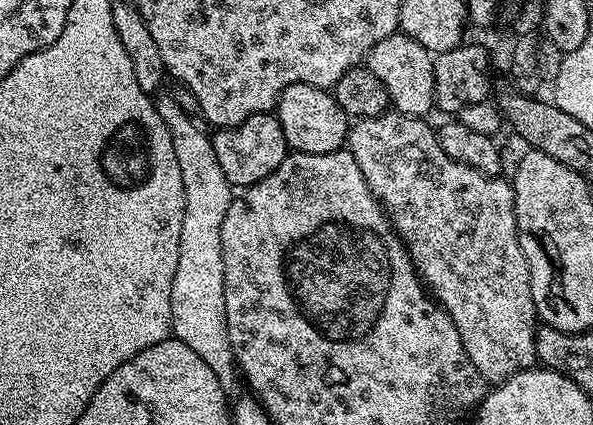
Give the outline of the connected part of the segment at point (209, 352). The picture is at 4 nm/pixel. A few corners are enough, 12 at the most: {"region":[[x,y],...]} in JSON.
{"region":[[155,102],[185,198],[171,335],[229,389],[221,234],[235,191],[210,132]]}

